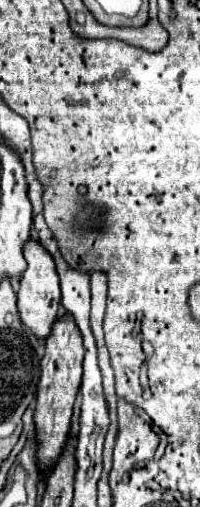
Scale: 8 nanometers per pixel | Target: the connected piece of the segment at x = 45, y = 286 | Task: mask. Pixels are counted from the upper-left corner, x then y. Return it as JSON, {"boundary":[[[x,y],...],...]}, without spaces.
{"boundary":[[[29,238],[29,242],[25,242],[25,260],[27,260],[27,268],[19,278],[19,290],[17,290],[17,306],[19,306],[19,316],[21,322],[33,330],[33,334],[37,338],[47,338],[51,332],[51,324],[55,322],[57,314],[59,314],[59,278],[57,278],[57,268],[53,262],[53,256],[41,246],[41,242]]]}

